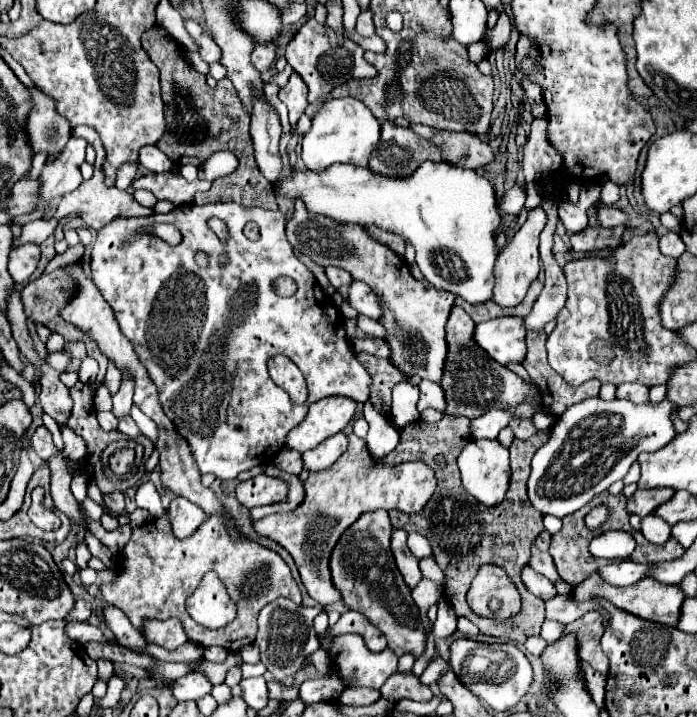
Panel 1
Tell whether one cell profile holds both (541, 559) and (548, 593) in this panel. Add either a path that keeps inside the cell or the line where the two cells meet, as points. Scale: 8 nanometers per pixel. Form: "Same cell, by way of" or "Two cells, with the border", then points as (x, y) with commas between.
Two cells, with the border (530, 565), (531, 568), (534, 571), (536, 571), (536, 573), (544, 575), (544, 577), (550, 579), (552, 583), (555, 583)

